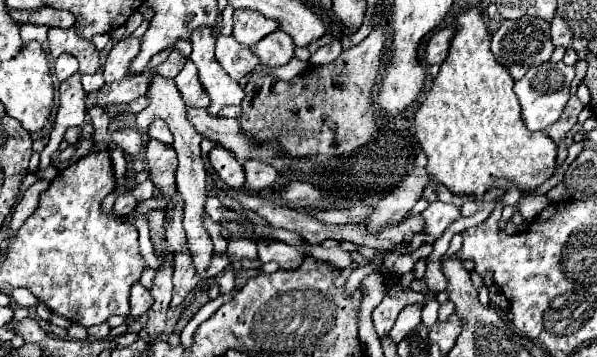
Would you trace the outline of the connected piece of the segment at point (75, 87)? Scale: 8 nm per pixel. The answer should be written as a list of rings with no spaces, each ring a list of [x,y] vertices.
[[[76,72],[74,76],[70,76],[68,80],[64,80],[60,84],[60,108],[56,114],[56,122],[50,134],[50,142],[48,146],[40,152],[40,166],[38,172],[40,174],[46,166],[50,166],[50,156],[52,152],[56,152],[60,148],[60,142],[64,140],[64,132],[72,126],[82,126],[86,120],[86,92],[82,90],[80,84],[80,74]]]

